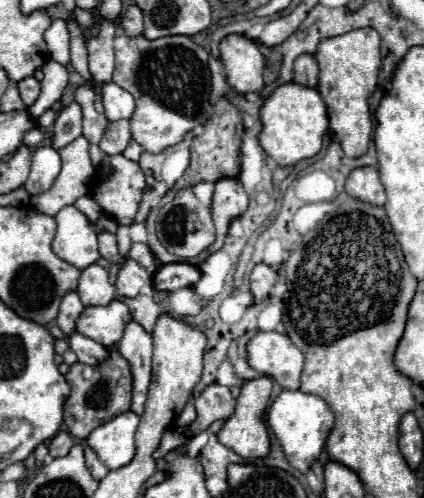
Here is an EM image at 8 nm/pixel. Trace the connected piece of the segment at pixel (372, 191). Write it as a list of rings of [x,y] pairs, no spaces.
[[[356,167],[346,179],[346,193],[372,205],[384,205],[386,193],[376,167]]]

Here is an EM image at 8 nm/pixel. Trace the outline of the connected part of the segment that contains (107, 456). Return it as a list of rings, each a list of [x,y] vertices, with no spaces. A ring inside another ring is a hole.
[[[134,411],[116,415],[114,419],[96,427],[86,439],[88,447],[94,449],[98,459],[108,469],[120,469],[134,457],[134,431],[140,417]]]

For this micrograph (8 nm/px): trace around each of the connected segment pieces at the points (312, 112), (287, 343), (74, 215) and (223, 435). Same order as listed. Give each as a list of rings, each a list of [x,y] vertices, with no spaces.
[[[296,81],[282,83],[276,87],[270,97],[260,107],[260,123],[262,131],[258,135],[262,149],[278,163],[278,165],[292,165],[300,159],[314,157],[322,147],[322,135],[328,129],[326,105],[314,87],[300,85]]]
[[[258,331],[248,341],[248,365],[276,379],[284,389],[300,387],[300,373],[304,365],[302,351],[288,335],[278,331]]]
[[[68,205],[56,215],[56,223],[58,231],[52,241],[52,249],[60,259],[76,265],[78,269],[86,269],[100,259],[96,231],[84,213],[74,205]]]
[[[258,377],[250,379],[242,385],[240,397],[236,399],[236,407],[232,417],[228,417],[218,431],[218,441],[222,445],[228,445],[228,449],[236,451],[244,459],[256,459],[264,457],[270,451],[270,439],[268,439],[268,429],[266,429],[266,409],[270,403],[270,393],[272,393],[272,381],[268,377]]]

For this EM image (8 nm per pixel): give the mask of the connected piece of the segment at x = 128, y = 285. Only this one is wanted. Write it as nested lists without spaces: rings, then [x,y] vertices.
[[[126,257],[118,269],[118,277],[114,285],[116,285],[118,295],[136,297],[146,281],[150,281],[150,273],[144,267],[140,267],[134,259]]]

